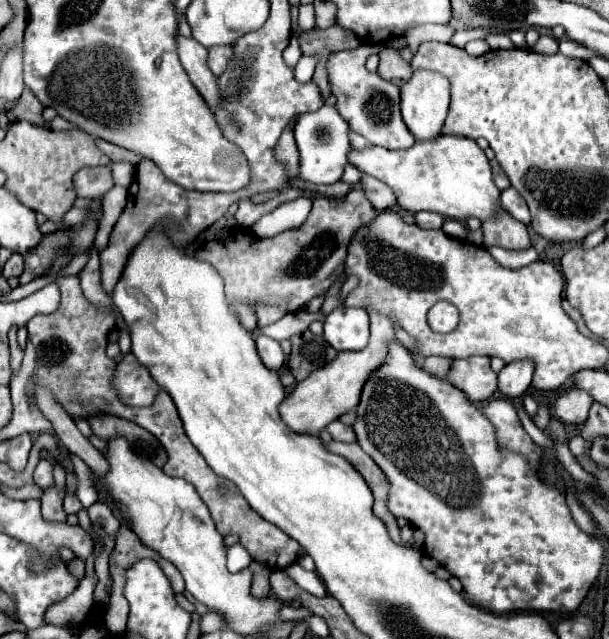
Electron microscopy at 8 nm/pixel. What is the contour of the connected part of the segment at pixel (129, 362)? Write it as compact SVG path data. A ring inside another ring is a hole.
M128 353L118 363L116 375L114 375L114 387L120 395L120 401L134 407L146 407L154 401L156 391L160 391L158 383L150 377L148 369L138 363L138 359Z

